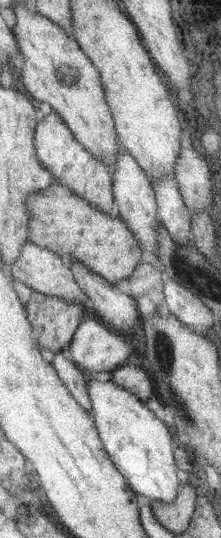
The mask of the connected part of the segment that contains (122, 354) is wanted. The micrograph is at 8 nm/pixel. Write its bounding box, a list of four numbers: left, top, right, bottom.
[68,319,134,373]

